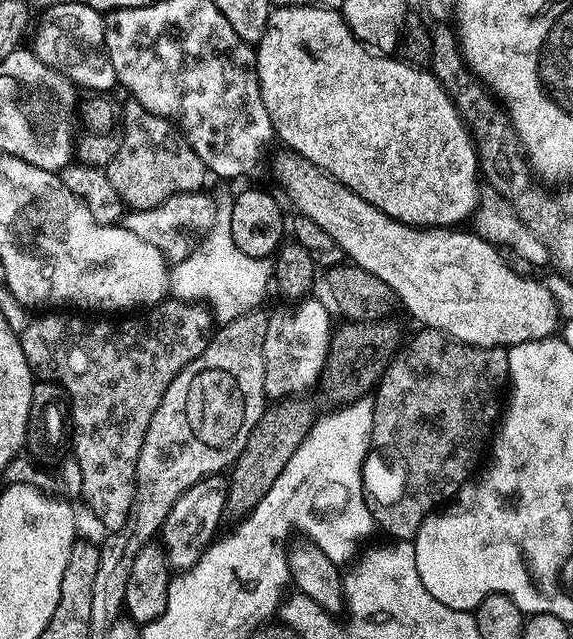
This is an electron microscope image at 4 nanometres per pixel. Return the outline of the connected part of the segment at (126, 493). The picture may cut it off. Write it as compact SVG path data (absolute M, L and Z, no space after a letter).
M166 297L144 313L118 318L121 319L118 323L108 323L105 317L82 317L77 313L38 315L41 316L30 318L29 324L19 332L21 348L34 376L52 381L65 392L71 408L71 455L83 477L81 495L106 532L118 531L123 521L127 521L137 493L137 462L147 425L151 425L151 417L155 417L155 409L159 409L167 385L207 349L214 333L215 316L204 302L176 297Z

